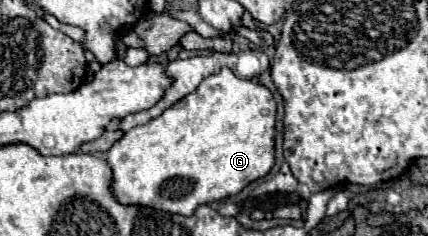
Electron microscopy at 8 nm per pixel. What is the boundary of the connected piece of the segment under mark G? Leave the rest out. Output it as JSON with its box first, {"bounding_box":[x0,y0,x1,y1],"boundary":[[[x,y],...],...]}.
{"bounding_box":[106,68,276,216],"boundary":[[[222,68],[162,116],[126,132],[124,138],[106,152],[106,162],[114,172],[112,190],[122,204],[150,206],[172,214],[192,216],[198,206],[234,196],[250,182],[266,176],[276,162],[274,138],[276,102],[272,92],[256,80],[238,78],[230,68]]]}

